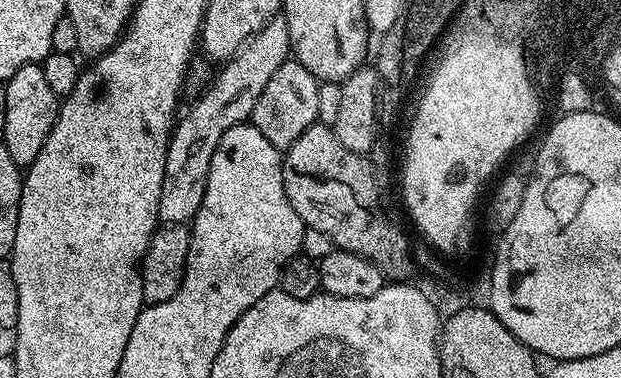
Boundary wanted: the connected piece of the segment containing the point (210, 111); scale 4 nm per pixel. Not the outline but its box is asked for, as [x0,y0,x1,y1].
[158,17,291,224]

